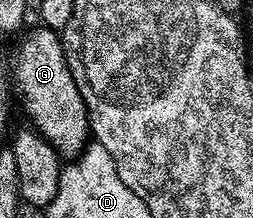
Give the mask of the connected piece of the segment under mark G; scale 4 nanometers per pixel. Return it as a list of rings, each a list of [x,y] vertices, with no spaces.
[[[36,27],[17,49],[17,89],[32,128],[42,133],[62,155],[77,155],[90,140],[89,112],[67,67],[65,48],[54,30]]]

